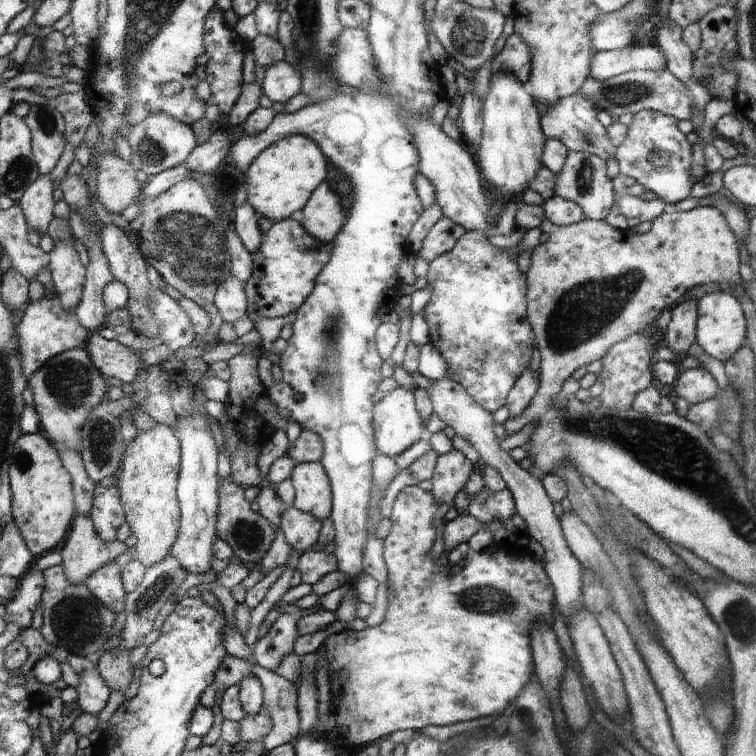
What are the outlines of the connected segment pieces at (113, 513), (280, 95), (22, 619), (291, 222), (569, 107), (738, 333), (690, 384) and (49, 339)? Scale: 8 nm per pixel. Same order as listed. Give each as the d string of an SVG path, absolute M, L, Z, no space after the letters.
M106 478L95 484L93 505L89 512L99 536L107 542L116 540L116 530L124 524L125 510L120 506L118 490L112 479Z
M280 60L266 68L261 86L263 94L266 94L272 102L285 104L292 96L300 93L301 76L292 64Z
M34 567L22 579L20 594L8 605L8 624L18 624L18 627L30 628L36 618L36 610L40 608L44 598L45 578L43 569Z
M296 218L273 221L272 227L263 235L263 241L258 248L258 252L254 252L253 268L251 278L245 282L245 292L247 296L247 314L252 318L272 318L277 316L286 316L290 312L296 312L307 299L313 294L319 275L323 272L323 268L331 260L332 242L322 242L312 236L310 232L303 227L302 224L296 222Z
M579 92L567 96L554 106L540 104L538 109L542 113L543 133L548 138L558 138L569 151L583 150L586 153L596 154L604 160L604 163L613 157L616 148L608 138L607 127L596 118L600 110Z
M712 292L706 294L697 304L697 324L696 324L696 342L712 358L717 358L720 362L726 362L732 358L744 344L746 338L746 319L744 318L743 308L740 308L736 297L726 292Z
M705 368L681 370L674 386L676 394L690 405L715 398L720 390L714 377Z
M47 290L42 300L30 303L23 311L23 319L18 332L22 338L22 351L25 355L23 368L29 380L44 366L48 359L70 351L86 340L88 332L80 324L75 312L76 307L70 310L64 309L63 305L60 304L59 297L52 293L52 290Z

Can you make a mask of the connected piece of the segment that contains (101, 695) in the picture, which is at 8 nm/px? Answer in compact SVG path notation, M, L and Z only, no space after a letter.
M64 653L68 664L80 675L76 686L78 706L83 712L97 716L104 710L111 690L95 668L95 660L78 653Z

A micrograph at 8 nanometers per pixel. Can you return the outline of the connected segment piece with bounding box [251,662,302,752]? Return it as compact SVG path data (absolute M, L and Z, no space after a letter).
M252 663L252 675L262 684L263 712L272 718L272 730L263 738L265 750L294 742L302 733L297 685L260 664Z

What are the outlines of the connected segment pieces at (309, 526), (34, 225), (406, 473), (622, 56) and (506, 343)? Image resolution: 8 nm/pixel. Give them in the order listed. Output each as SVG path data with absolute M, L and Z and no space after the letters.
M292 505L282 514L282 522L279 527L284 532L284 540L294 550L304 552L317 542L322 521L316 520L312 514L302 512Z
M50 173L43 174L27 190L27 194L21 200L21 206L27 213L31 229L37 231L41 236L48 232L48 224L54 218L54 182Z
M434 449L428 450L426 454L414 460L408 468L401 470L392 482L389 482L387 491L377 506L380 508L382 520L388 520L391 515L393 502L401 490L407 486L416 485L424 480L430 480L434 476L438 454Z
M636 42L622 50L596 51L591 78L603 81L631 70L660 70L666 68L663 52L653 45L639 46Z
M465 231L448 252L430 262L426 278L432 296L423 308L429 343L444 356L448 364L448 379L461 384L489 413L507 403L511 388L527 370L532 349L538 342L527 316L527 275L520 272L517 262L500 250L483 233Z

